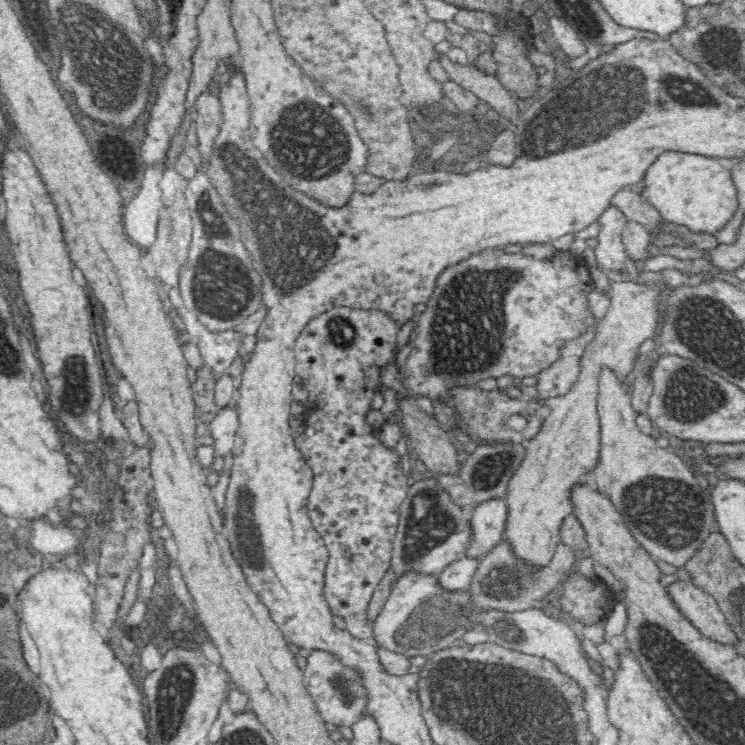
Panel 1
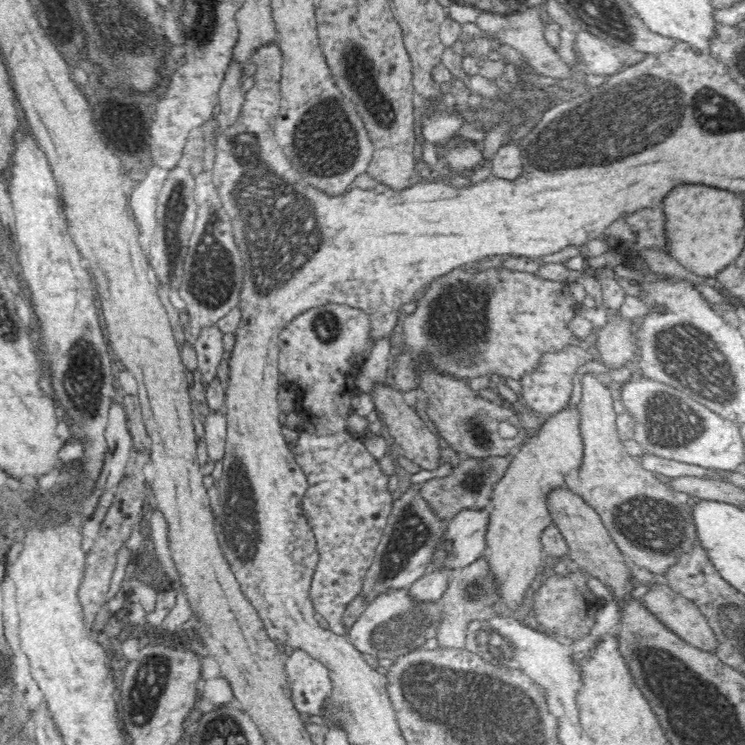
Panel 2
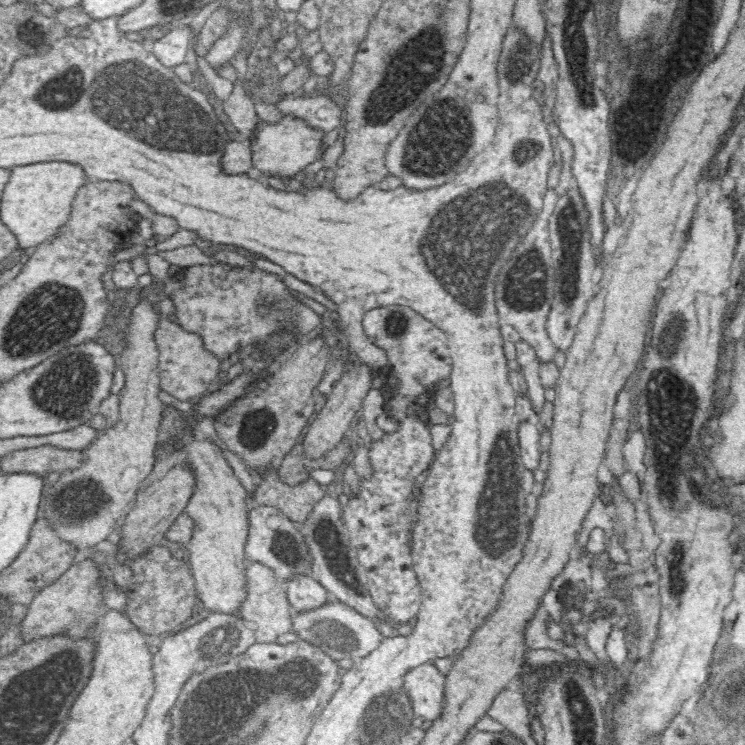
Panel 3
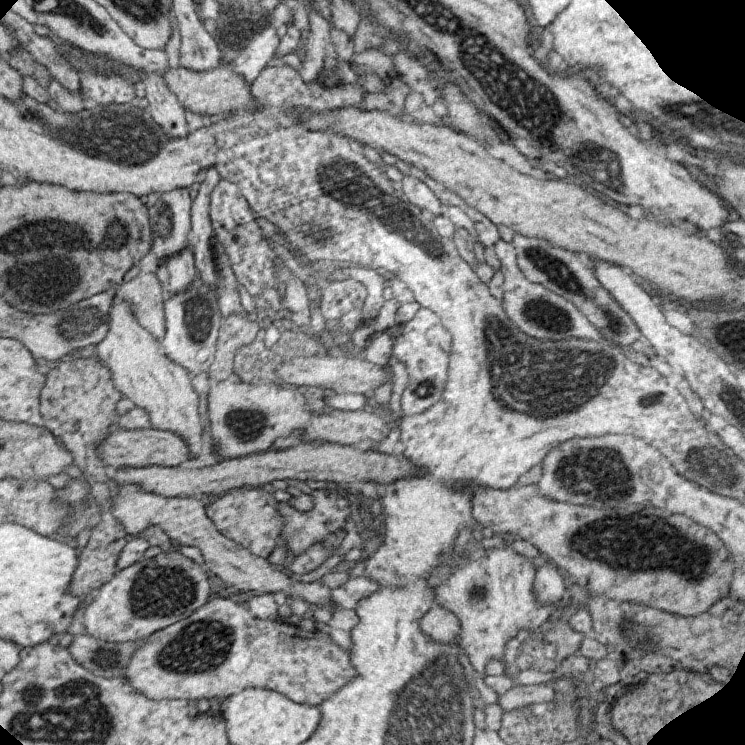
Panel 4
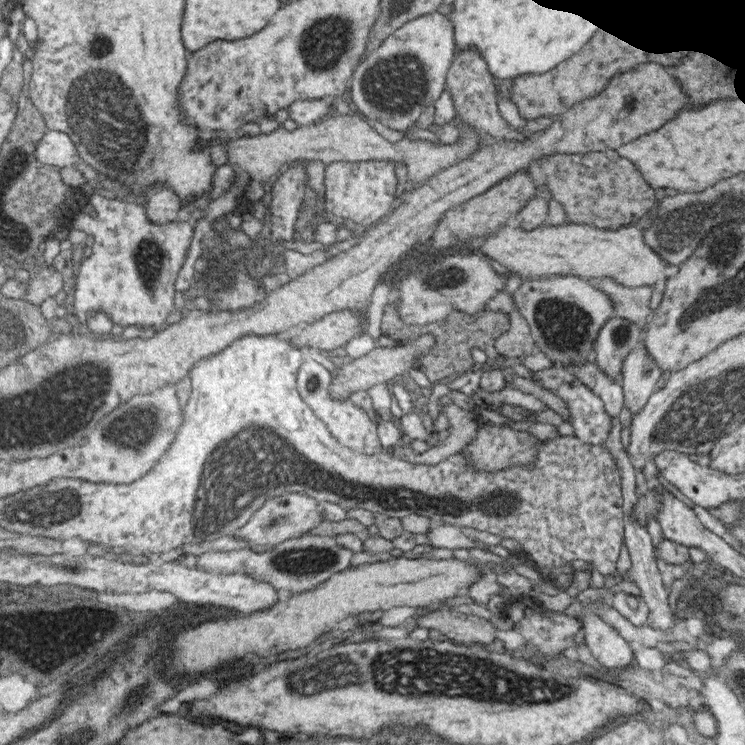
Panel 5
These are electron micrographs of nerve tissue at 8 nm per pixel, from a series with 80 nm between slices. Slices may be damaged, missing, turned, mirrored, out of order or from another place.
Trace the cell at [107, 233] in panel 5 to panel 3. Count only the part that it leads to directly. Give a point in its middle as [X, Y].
[281, 150]

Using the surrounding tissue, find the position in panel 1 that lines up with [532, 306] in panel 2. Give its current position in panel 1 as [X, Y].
[541, 292]

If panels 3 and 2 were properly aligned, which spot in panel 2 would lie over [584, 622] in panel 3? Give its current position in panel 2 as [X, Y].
[148, 605]

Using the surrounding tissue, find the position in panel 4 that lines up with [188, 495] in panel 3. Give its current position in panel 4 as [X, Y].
[156, 436]

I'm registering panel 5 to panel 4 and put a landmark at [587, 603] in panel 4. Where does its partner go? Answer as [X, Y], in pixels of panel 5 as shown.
[60, 320]

